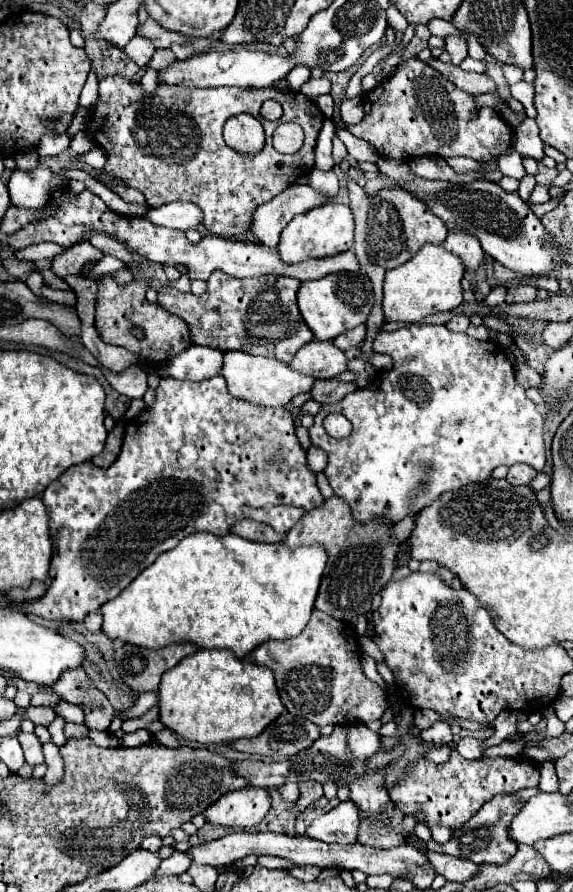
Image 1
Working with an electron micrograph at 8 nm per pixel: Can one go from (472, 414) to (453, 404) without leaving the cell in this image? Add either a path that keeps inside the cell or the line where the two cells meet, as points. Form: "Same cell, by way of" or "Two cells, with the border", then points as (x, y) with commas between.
Same cell, by way of (465, 404)

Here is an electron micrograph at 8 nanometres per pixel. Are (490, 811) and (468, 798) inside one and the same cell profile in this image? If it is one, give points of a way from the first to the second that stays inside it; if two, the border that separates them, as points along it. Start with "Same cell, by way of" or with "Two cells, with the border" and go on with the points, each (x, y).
Two cells, with the border (432, 840), (436, 843), (447, 843), (454, 836), (454, 831), (461, 829), (476, 815), (486, 801), (493, 799), (496, 795), (517, 792)

